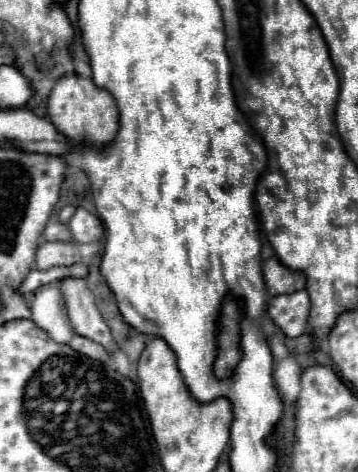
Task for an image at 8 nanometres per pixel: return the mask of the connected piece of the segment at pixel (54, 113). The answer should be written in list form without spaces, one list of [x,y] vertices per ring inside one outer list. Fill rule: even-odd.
[[[68,74],[56,80],[54,88],[48,94],[48,118],[56,126],[56,130],[66,136],[70,144],[90,142],[95,148],[108,146],[118,134],[118,108],[110,92],[98,88],[92,78],[82,78],[78,74]]]

